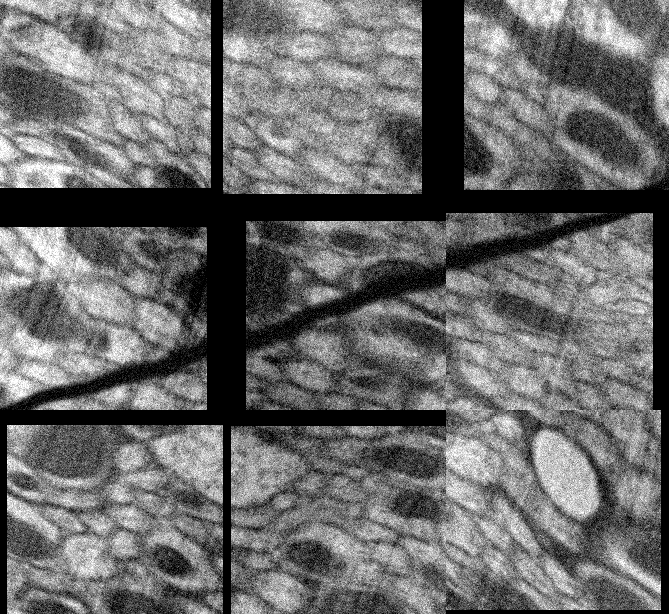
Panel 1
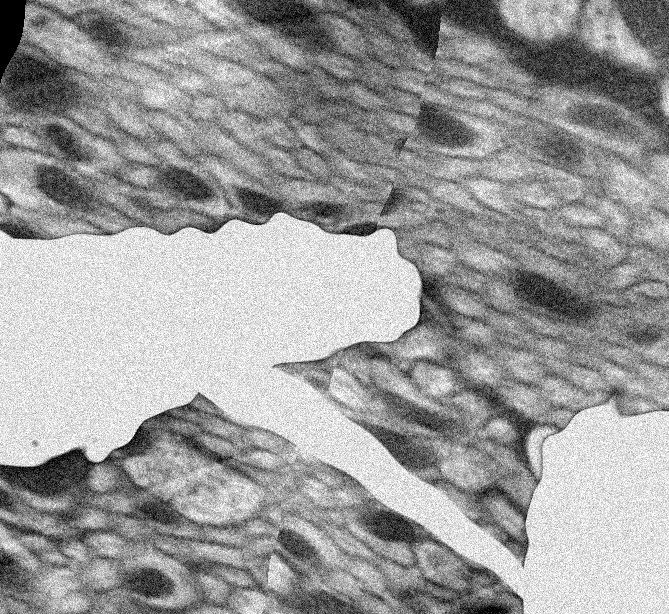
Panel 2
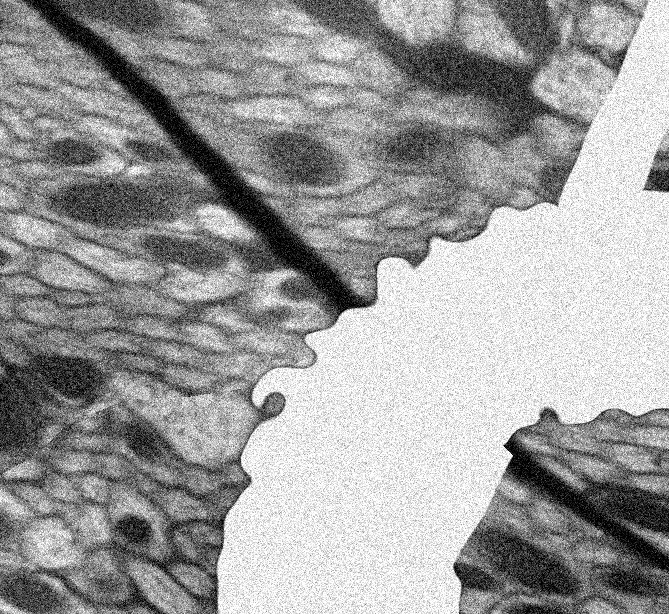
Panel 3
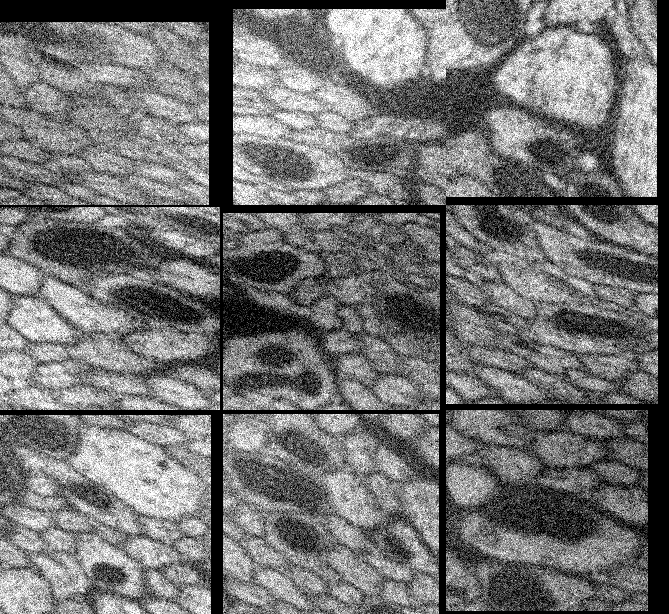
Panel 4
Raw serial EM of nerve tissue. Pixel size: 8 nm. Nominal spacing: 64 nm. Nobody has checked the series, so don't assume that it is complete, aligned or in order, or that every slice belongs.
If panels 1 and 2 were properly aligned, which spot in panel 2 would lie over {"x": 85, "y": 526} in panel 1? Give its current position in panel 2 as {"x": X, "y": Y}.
{"x": 67, "y": 557}

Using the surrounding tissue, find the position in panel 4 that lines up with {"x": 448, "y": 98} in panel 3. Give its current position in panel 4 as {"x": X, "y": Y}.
{"x": 414, "y": 118}

